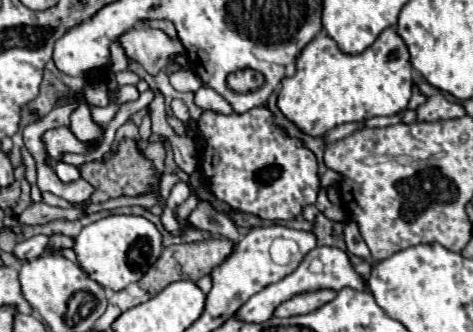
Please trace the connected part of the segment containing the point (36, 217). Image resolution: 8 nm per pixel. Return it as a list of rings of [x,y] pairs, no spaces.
[[[45,202],[31,204],[21,216],[19,222],[25,226],[35,226],[35,224],[45,224],[51,220],[75,220],[85,216],[85,212],[79,206],[69,206],[69,208],[55,208],[47,206]]]

